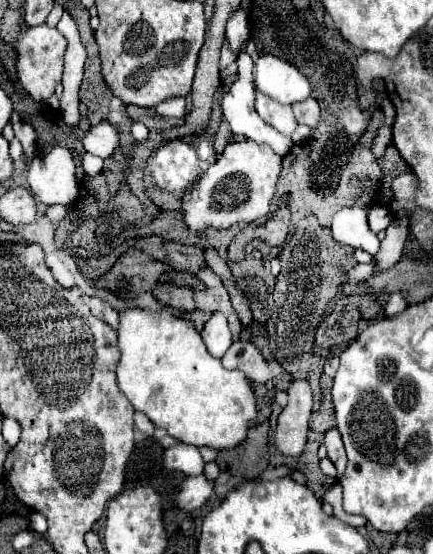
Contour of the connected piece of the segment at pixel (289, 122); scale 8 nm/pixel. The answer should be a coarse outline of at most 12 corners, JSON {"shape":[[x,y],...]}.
{"shape":[[257,92],[257,114],[291,138],[297,122],[291,106]]}

